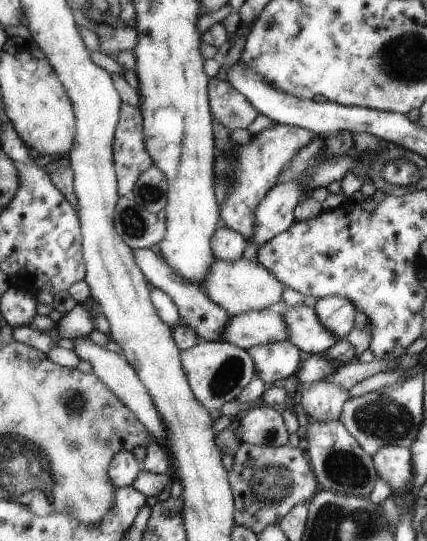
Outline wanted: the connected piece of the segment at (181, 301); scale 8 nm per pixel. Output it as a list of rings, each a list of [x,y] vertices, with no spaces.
[[[143,248],[133,249],[133,252],[138,267],[145,273],[151,287],[161,289],[177,305],[182,323],[194,330],[201,341],[222,341],[223,331],[226,330],[231,315],[211,301],[199,286],[187,282],[179,273],[176,273],[159,255],[156,255],[155,251],[150,248]]]

